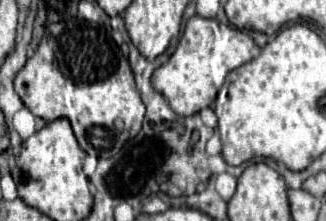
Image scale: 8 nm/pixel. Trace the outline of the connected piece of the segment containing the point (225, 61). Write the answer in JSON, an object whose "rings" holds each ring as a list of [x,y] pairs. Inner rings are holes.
{"rings":[[[191,16],[185,24],[183,36],[181,36],[175,52],[171,54],[171,58],[153,72],[153,78],[151,78],[153,88],[169,100],[171,108],[177,114],[181,114],[181,116],[197,114],[199,110],[207,108],[215,100],[219,88],[225,82],[225,76],[231,70],[235,70],[241,64],[251,60],[253,46],[255,46],[255,42],[251,36],[247,36],[227,24],[221,24],[219,20]]]}

